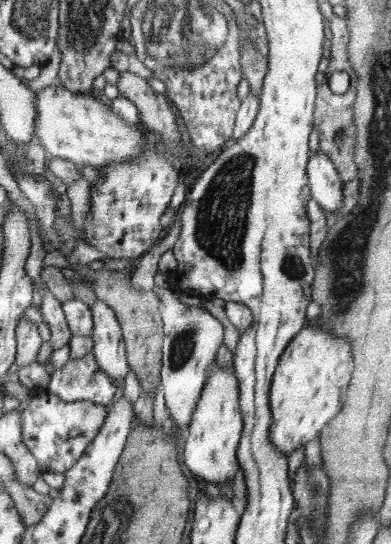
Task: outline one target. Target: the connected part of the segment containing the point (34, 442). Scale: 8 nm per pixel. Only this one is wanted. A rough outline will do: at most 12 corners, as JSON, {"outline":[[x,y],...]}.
{"outline":[[48,388],[21,407],[23,444],[43,473],[65,474],[104,425],[91,400]]}

